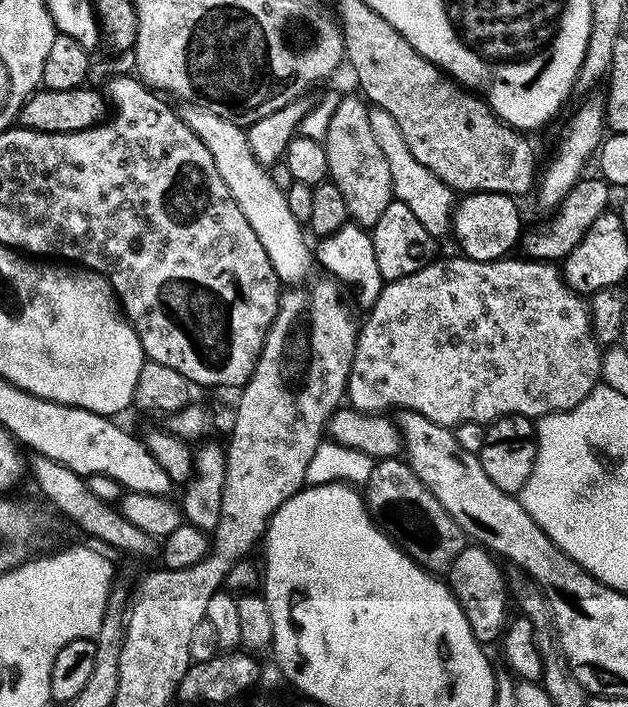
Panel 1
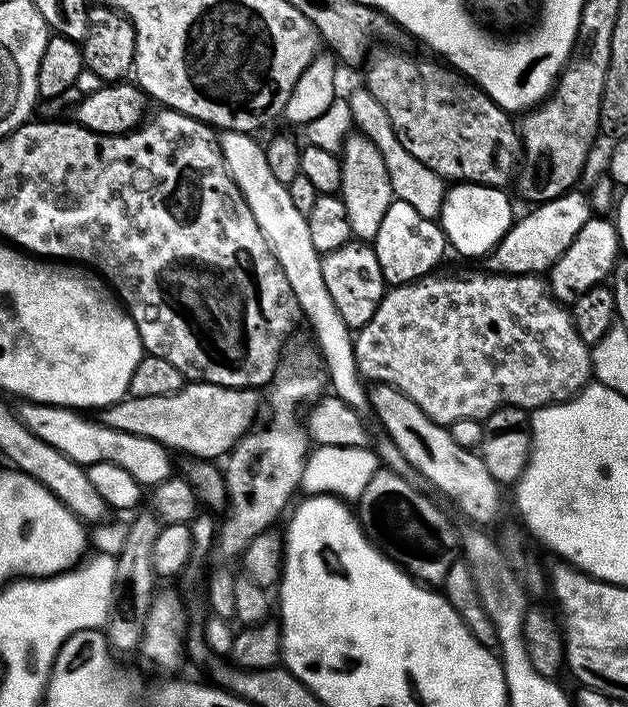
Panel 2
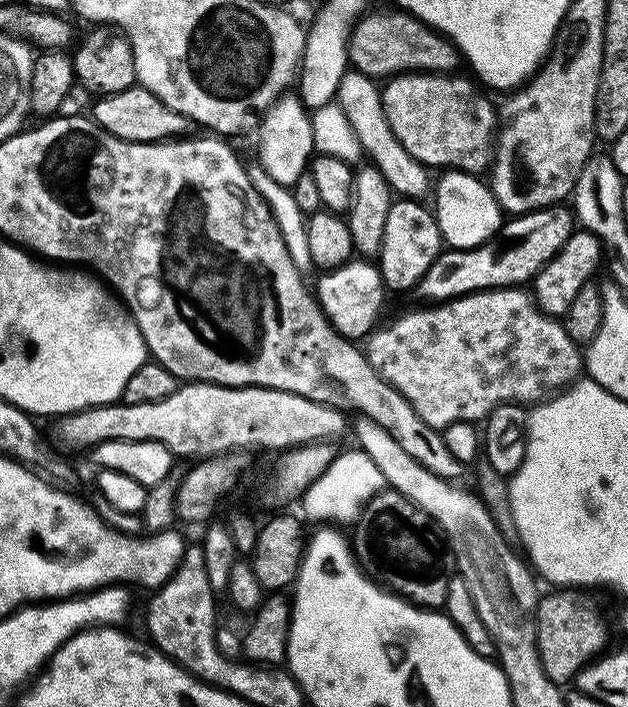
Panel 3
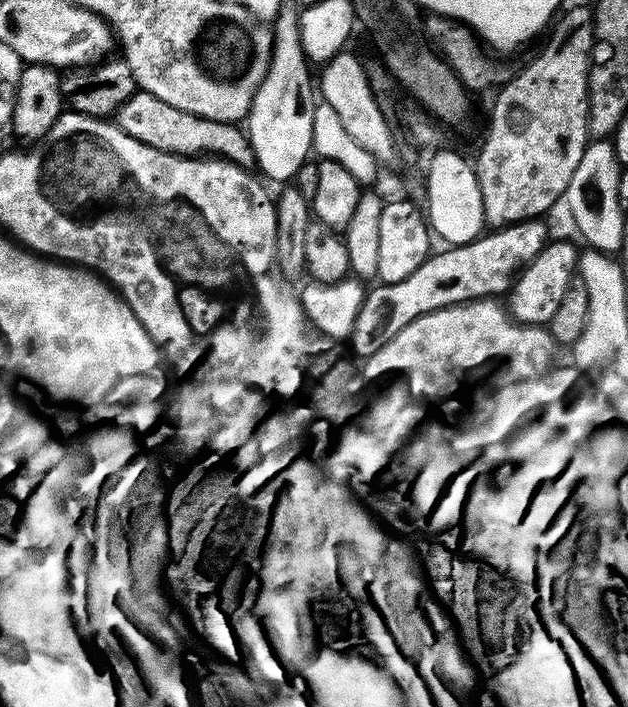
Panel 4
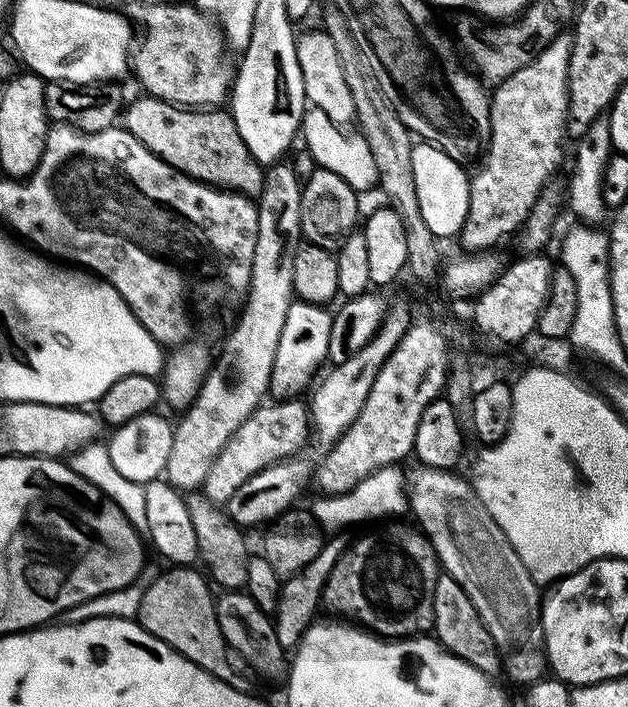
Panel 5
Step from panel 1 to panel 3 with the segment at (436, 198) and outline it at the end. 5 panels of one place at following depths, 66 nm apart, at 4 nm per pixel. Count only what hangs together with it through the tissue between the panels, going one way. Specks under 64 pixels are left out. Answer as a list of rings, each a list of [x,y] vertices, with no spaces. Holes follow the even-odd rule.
[[[349,70],[344,73],[343,80],[339,84],[336,102],[345,112],[363,155],[368,156],[367,159],[376,165],[376,169],[383,174],[388,185],[392,187],[393,193],[400,198],[424,198],[427,192],[429,195],[429,169],[414,158],[410,158],[402,142],[394,138],[394,130],[390,130],[390,122],[386,122],[386,114],[382,110],[382,98],[377,83],[371,77]]]

